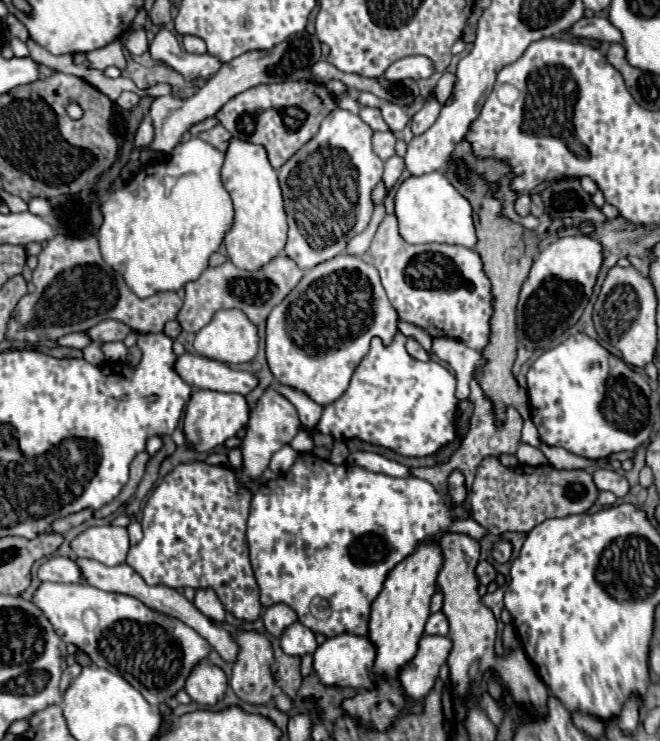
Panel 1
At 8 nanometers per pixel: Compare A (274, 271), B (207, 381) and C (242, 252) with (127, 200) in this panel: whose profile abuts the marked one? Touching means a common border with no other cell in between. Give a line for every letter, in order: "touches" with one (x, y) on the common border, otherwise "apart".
A: touches (195, 279)
B: apart
C: touches (230, 198)

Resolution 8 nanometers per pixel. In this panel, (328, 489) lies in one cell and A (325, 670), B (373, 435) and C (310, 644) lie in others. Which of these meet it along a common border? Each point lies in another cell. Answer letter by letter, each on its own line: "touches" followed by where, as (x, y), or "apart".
A: touches (349, 633)
B: apart
C: touches (306, 627)

